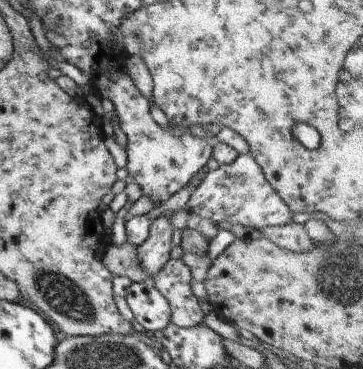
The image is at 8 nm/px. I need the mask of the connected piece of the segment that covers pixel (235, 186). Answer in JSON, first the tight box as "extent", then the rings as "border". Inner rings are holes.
{"extent":[187,153,292,230],"border":[[[249,153],[238,154],[229,164],[222,164],[215,170],[208,170],[194,192],[189,195],[187,205],[190,207],[190,212],[215,224],[238,223],[242,227],[263,230],[292,222],[290,218],[292,211],[270,187],[260,166]]]}

